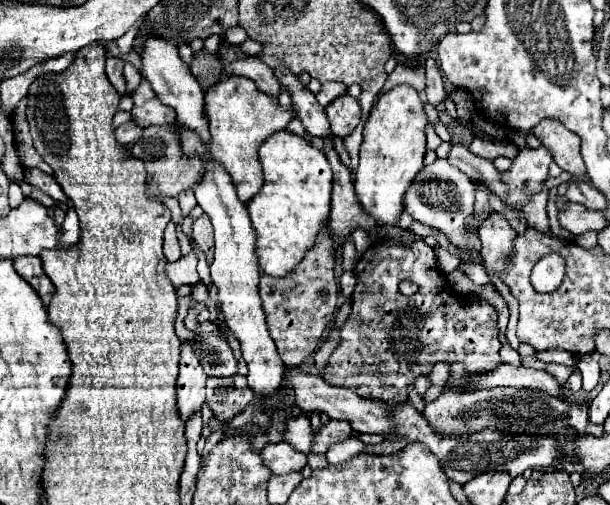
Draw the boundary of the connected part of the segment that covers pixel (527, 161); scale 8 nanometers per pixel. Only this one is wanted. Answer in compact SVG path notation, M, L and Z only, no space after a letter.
M542 146L536 150L520 150L516 158L512 158L512 166L500 174L500 180L508 186L508 194L502 198L502 204L512 210L522 210L534 194L544 190L544 182L550 176L550 162L552 156Z

